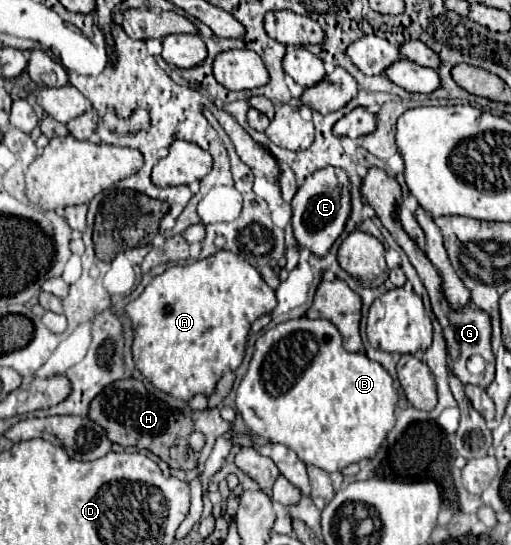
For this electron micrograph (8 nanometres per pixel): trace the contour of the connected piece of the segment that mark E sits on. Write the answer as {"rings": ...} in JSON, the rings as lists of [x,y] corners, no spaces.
{"rings":[[[327,166],[317,172],[313,172],[309,178],[305,178],[305,184],[299,188],[299,192],[293,198],[293,232],[295,240],[301,248],[309,248],[317,256],[325,256],[331,248],[331,244],[339,238],[343,232],[343,226],[347,222],[351,204],[349,204],[349,178],[341,168]]]}

